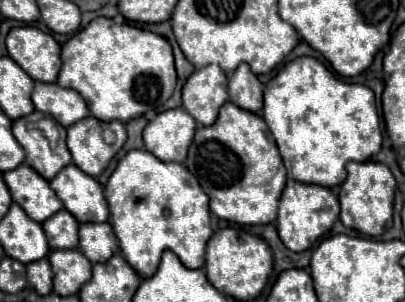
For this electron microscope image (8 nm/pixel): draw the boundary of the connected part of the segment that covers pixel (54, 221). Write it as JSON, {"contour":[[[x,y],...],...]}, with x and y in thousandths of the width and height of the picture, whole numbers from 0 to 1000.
{"contour":[[[143,695],[128,722],[104,735],[123,821],[193,821],[193,728],[168,695]]]}

